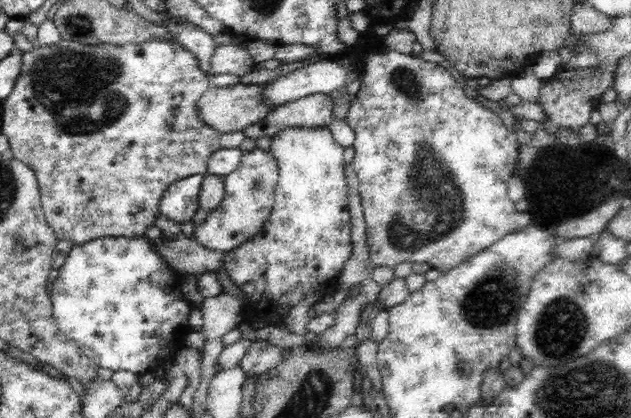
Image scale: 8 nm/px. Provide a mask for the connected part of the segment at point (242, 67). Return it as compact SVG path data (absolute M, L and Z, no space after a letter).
M242 41L217 46L211 58L211 70L216 74L236 74L241 77L255 70L256 62Z

